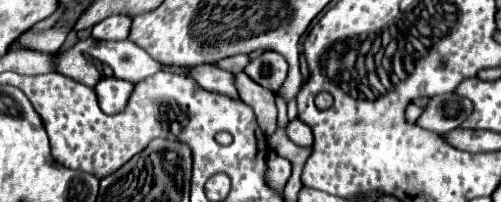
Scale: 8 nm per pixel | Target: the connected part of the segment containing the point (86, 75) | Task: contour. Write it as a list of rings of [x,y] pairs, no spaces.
[[[71,48],[71,50],[59,52],[57,73],[69,76],[73,80],[79,80],[87,86],[95,86],[101,78],[97,68],[83,56],[81,48]]]

